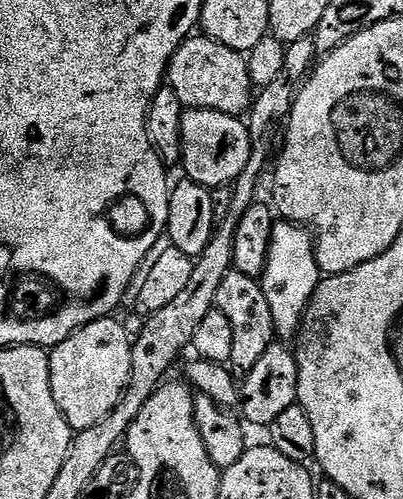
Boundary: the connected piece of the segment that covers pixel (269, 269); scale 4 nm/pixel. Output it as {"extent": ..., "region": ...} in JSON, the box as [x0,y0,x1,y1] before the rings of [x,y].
{"extent":[260,223,322,341],"region":[[[274,223],[271,246],[267,254],[267,266],[260,281],[263,294],[267,294],[267,303],[271,305],[271,318],[275,318],[275,330],[282,341],[292,341],[300,332],[301,319],[305,317],[307,306],[322,279],[322,270],[317,265],[314,233],[300,224]]]}

